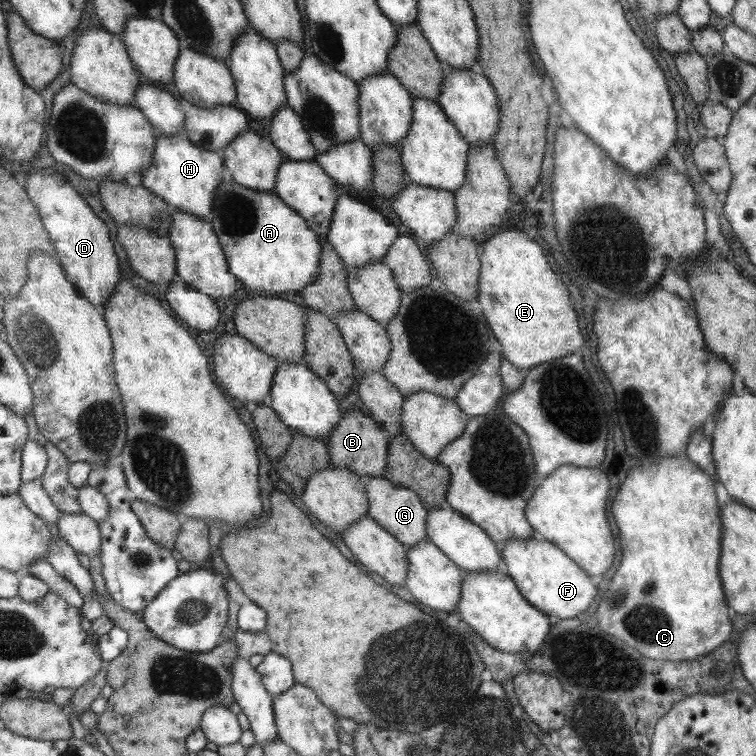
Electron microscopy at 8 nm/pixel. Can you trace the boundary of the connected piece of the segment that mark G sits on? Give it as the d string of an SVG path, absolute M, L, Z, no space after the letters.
M379 477L364 479L366 488L367 515L369 515L379 526L383 526L403 546L409 547L419 541L427 539L426 520L428 508L419 500L414 490L404 487L397 487L390 481Z

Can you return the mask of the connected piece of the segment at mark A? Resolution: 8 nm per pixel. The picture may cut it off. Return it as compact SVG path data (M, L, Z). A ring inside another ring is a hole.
M223 179L214 193L209 222L215 226L215 234L219 234L219 242L230 273L249 290L265 296L277 296L278 294L291 294L300 296L303 287L313 283L319 273L319 258L321 246L317 242L316 235L309 226L305 226L306 220L297 216L292 207L287 207L277 195L256 192L249 187L239 186L233 180Z

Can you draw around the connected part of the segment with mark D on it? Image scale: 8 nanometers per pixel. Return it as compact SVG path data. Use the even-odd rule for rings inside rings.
M31 168L27 176L22 178L22 183L34 200L43 226L55 247L57 260L66 272L66 278L91 306L103 306L113 294L115 284L119 282L119 266L109 242L109 232L105 224L95 214L91 214L91 208L69 184L49 184L63 182L57 173L59 172L50 168Z

